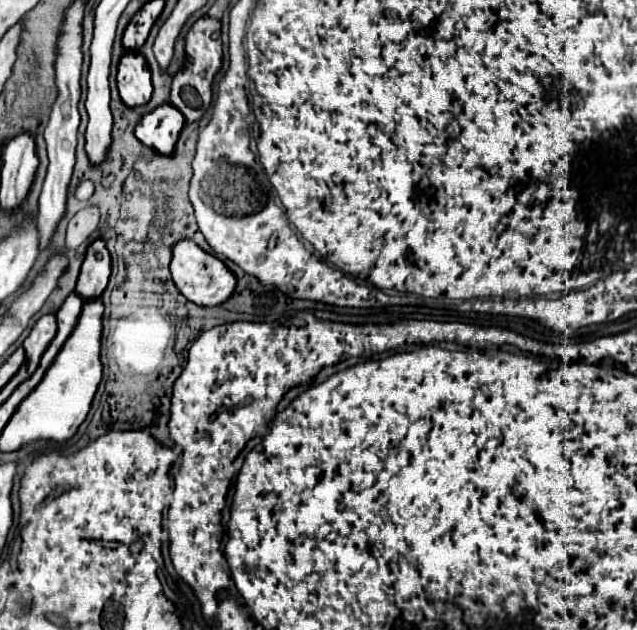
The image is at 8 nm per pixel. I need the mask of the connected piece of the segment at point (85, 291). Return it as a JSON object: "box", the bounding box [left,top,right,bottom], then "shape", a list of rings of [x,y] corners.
{"box":[76,238,110,300],"shape":[[[98,238],[86,250],[86,258],[82,262],[80,276],[76,282],[76,294],[80,294],[84,300],[100,296],[108,284],[108,276],[110,276],[110,254],[106,242]]]}

